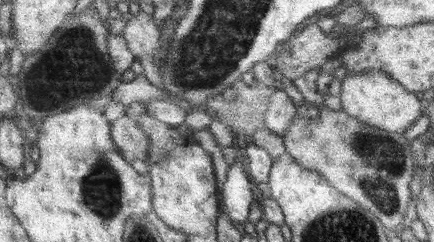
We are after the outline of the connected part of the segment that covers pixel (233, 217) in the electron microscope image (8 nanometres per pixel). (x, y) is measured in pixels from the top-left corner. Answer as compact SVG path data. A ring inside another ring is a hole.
M240 158L229 166L225 180L221 183L221 200L231 222L244 225L247 222L248 208L253 203L251 183L244 169L240 167Z

